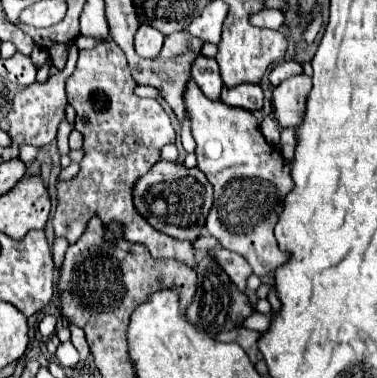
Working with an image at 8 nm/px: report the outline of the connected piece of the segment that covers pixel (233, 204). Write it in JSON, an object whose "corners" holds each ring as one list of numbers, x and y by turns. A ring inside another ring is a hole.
{"corners":[[198,53,192,65,192,79,186,83,186,97,182,99,186,101,192,137,198,143,198,167,214,187,214,205,206,219,206,229,224,249,240,253,256,275,266,275,288,259,276,245,274,225,282,211,282,201,294,185,290,179,290,161,266,143,250,111,228,107,222,101,210,101,220,97,220,89,222,79,216,59]]}

